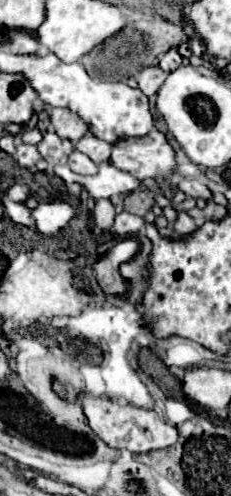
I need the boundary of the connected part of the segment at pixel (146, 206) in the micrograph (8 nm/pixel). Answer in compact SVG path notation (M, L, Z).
M136 189L124 197L124 211L146 215L154 207L154 193L148 189Z

